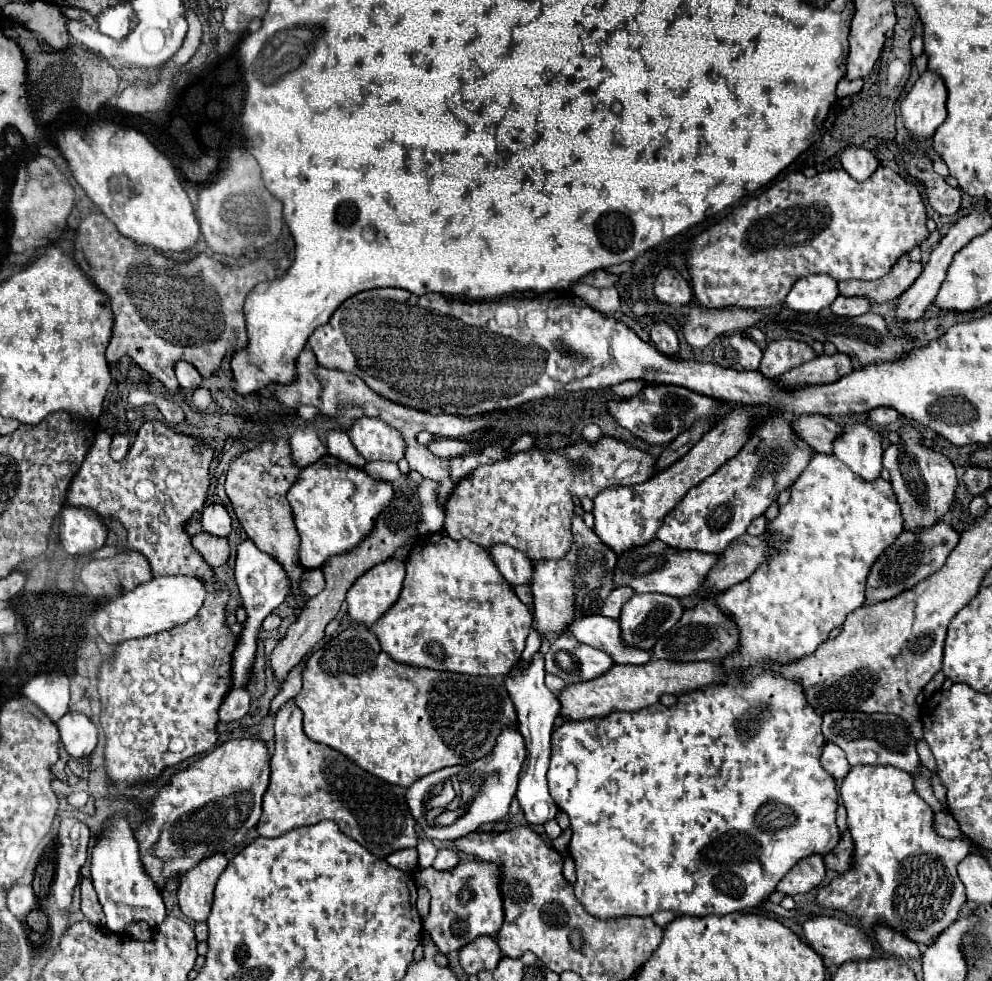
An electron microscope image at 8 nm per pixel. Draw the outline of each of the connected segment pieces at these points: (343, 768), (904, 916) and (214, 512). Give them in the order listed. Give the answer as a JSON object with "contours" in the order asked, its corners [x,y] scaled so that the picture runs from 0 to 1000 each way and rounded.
{"contours":[[[[291,714],[277,730],[273,797],[265,811],[265,830],[259,848],[261,852],[277,854],[293,844],[314,842],[324,836],[340,838],[346,850],[380,875],[388,875],[398,866],[418,864],[421,860],[418,836],[408,820],[408,805],[364,785],[344,767],[311,754],[305,746],[305,726]]],[[[860,781],[848,801],[848,813],[854,824],[854,840],[862,858],[860,887],[842,895],[834,905],[828,905],[824,919],[832,926],[846,926],[862,932],[876,948],[884,940],[892,940],[924,962],[936,962],[941,954],[947,954],[959,944],[969,922],[973,922],[971,899],[965,893],[965,881],[977,871],[979,858],[953,856],[941,846],[941,826],[922,807],[920,791],[900,781]]],[[[211,514],[207,516],[203,524],[203,534],[205,540],[217,546],[231,546],[233,542],[233,526],[223,514]]]]}

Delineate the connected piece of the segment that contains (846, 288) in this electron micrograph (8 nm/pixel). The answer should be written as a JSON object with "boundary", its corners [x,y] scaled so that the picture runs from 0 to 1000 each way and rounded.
{"boundary":[[[910,259],[898,273],[898,277],[886,285],[880,287],[866,287],[866,285],[854,285],[846,287],[846,300],[848,302],[870,302],[876,308],[888,310],[906,304],[928,279],[930,271],[928,267],[920,267],[914,259]]]}

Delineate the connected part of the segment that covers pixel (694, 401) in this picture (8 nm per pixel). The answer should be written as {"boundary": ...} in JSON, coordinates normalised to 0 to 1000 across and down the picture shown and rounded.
{"boundary":[[[652,393],[644,402],[630,406],[630,408],[616,408],[612,410],[612,420],[618,424],[618,428],[636,438],[640,444],[648,446],[652,453],[672,453],[678,446],[682,446],[701,426],[707,426],[709,422],[717,422],[721,418],[721,406],[713,406],[705,400],[686,396],[686,393]]]}

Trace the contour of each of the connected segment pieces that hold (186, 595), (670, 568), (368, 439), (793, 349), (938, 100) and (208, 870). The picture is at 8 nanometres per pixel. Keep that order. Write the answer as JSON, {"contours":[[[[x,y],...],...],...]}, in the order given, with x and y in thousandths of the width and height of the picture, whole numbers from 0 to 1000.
{"contours":[[[[156,587],[150,593],[140,595],[136,601],[126,603],[120,610],[108,614],[104,620],[100,620],[94,626],[96,642],[112,659],[118,659],[124,652],[152,648],[156,644],[172,642],[172,640],[193,632],[201,624],[205,610],[207,610],[207,601],[199,589],[193,589],[193,587]]],[[[656,550],[650,557],[636,559],[622,569],[618,597],[634,597],[640,606],[674,606],[682,610],[693,610],[709,601],[709,593],[717,577],[723,573],[723,565],[705,565],[701,561],[680,561],[664,550]]],[[[364,424],[348,440],[352,442],[356,455],[370,471],[402,471],[408,465],[408,451],[404,440],[386,430],[384,426]]],[[[779,347],[773,351],[773,355],[769,357],[769,365],[767,365],[767,373],[765,379],[771,385],[785,385],[785,381],[807,373],[816,367],[820,367],[824,361],[820,359],[820,355],[814,349],[807,347]]],[[[932,71],[908,104],[912,130],[922,141],[941,139],[945,128],[953,122],[953,104],[955,90],[951,80],[939,71]]],[[[219,869],[215,873],[205,875],[199,883],[195,883],[191,889],[186,889],[180,895],[180,924],[184,932],[195,940],[207,940],[213,928],[215,919],[215,907],[219,901],[221,891],[227,887],[229,875],[227,871]]]]}

